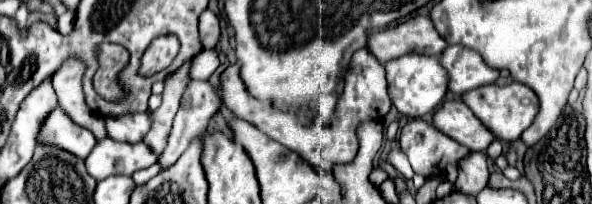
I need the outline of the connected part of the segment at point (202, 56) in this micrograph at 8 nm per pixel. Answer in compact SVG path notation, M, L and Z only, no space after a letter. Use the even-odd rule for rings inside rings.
M200 51L192 59L190 79L208 79L218 69L218 53L216 51Z

